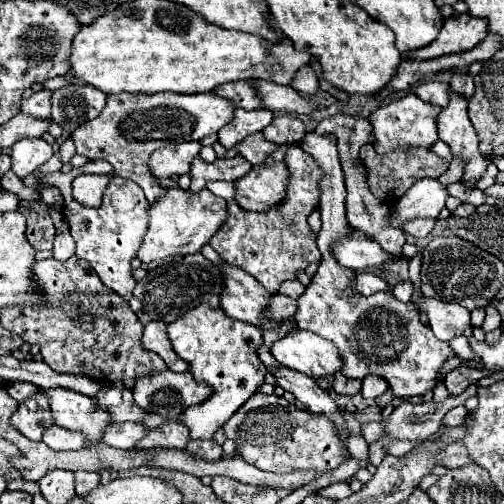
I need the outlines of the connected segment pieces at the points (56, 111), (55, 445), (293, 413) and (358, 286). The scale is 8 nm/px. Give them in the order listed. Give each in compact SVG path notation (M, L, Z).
M67 84L51 96L51 120L63 128L63 140L67 140L77 126L97 118L105 106L107 94L87 84Z
M49 426L43 434L43 442L53 450L79 450L85 446L85 436L67 428Z
M255 392L223 426L225 438L237 444L237 454L247 462L267 472L291 470L335 470L345 462L347 448L339 438L339 430L331 418L299 410L285 398L275 394Z
M357 272L355 274L355 280L353 280L353 286L351 286L355 292L363 294L363 296L371 296L379 290L389 290L387 282L381 280L379 276L375 274L369 274L369 272Z

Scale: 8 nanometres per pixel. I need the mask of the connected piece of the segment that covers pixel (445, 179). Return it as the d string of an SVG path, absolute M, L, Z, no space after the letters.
M453 154L453 160L451 160L451 164L449 164L449 170L447 170L443 176L439 176L437 180L439 180L443 186L449 186L449 184L461 180L463 170L465 170L465 162L463 162L463 158L459 158L459 156Z

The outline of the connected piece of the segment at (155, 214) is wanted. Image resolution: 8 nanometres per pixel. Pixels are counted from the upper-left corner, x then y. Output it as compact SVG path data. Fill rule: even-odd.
M167 188L161 198L149 206L149 228L143 236L137 258L147 264L151 260L159 260L173 254L195 254L201 250L203 244L209 242L215 230L219 230L219 226L225 222L225 216L227 202L211 194L207 188L199 194L183 188Z

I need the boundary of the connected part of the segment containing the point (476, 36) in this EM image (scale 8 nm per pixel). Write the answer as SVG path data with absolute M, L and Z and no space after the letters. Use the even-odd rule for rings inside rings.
M453 14L451 18L445 18L439 36L431 44L419 50L411 50L411 54L403 54L403 58L431 60L445 54L467 52L473 50L485 36L487 20L475 18L471 14Z

